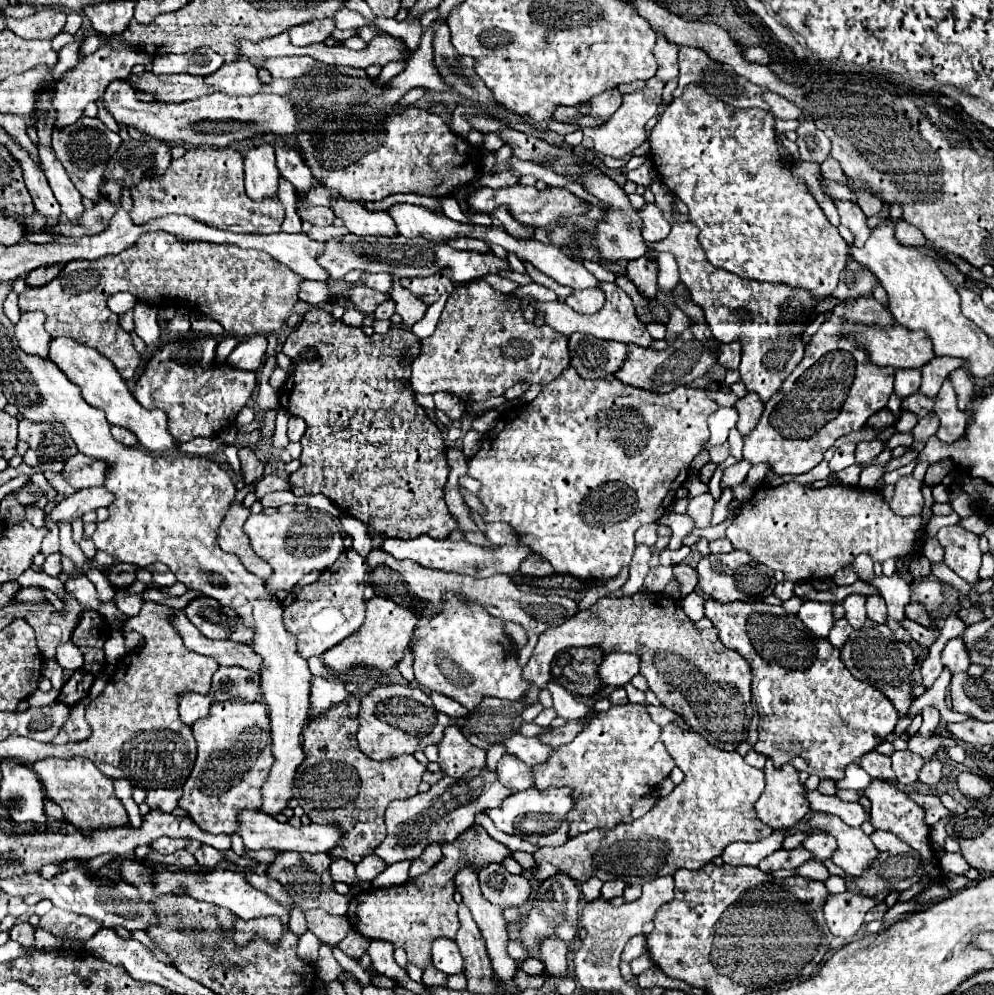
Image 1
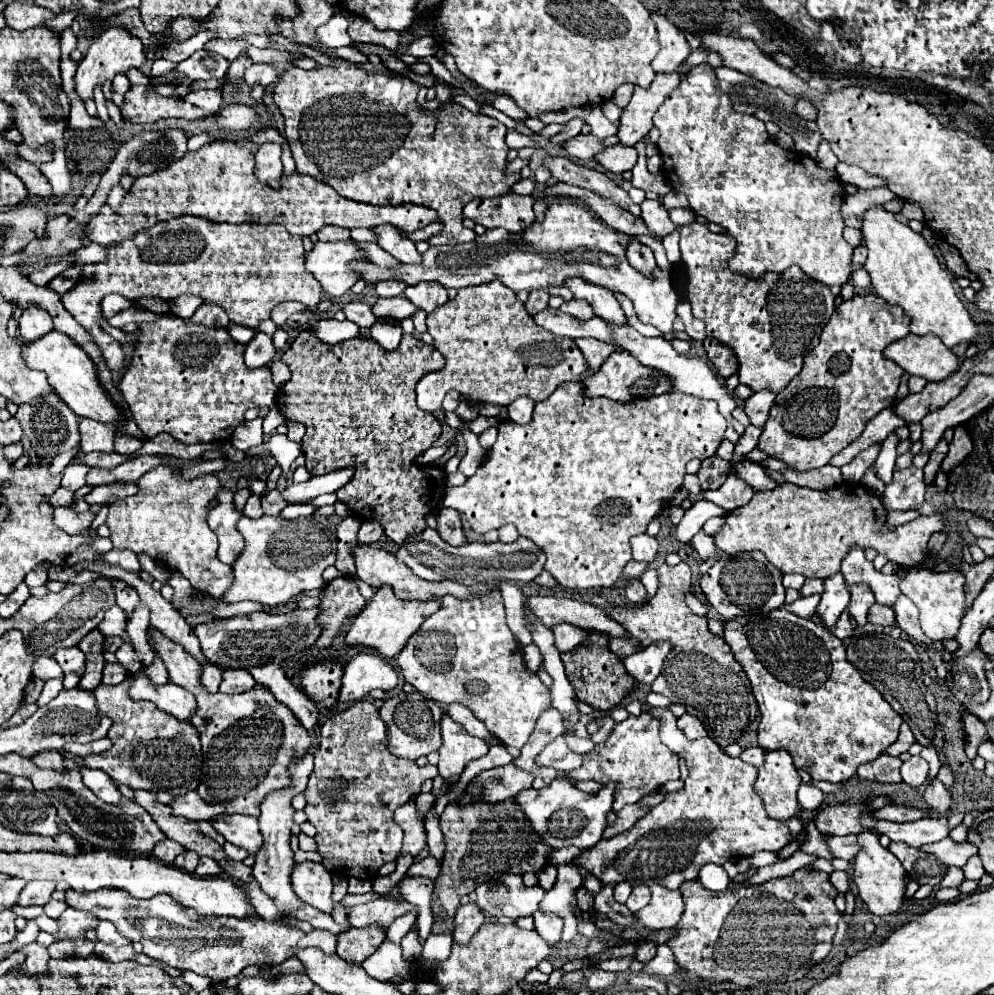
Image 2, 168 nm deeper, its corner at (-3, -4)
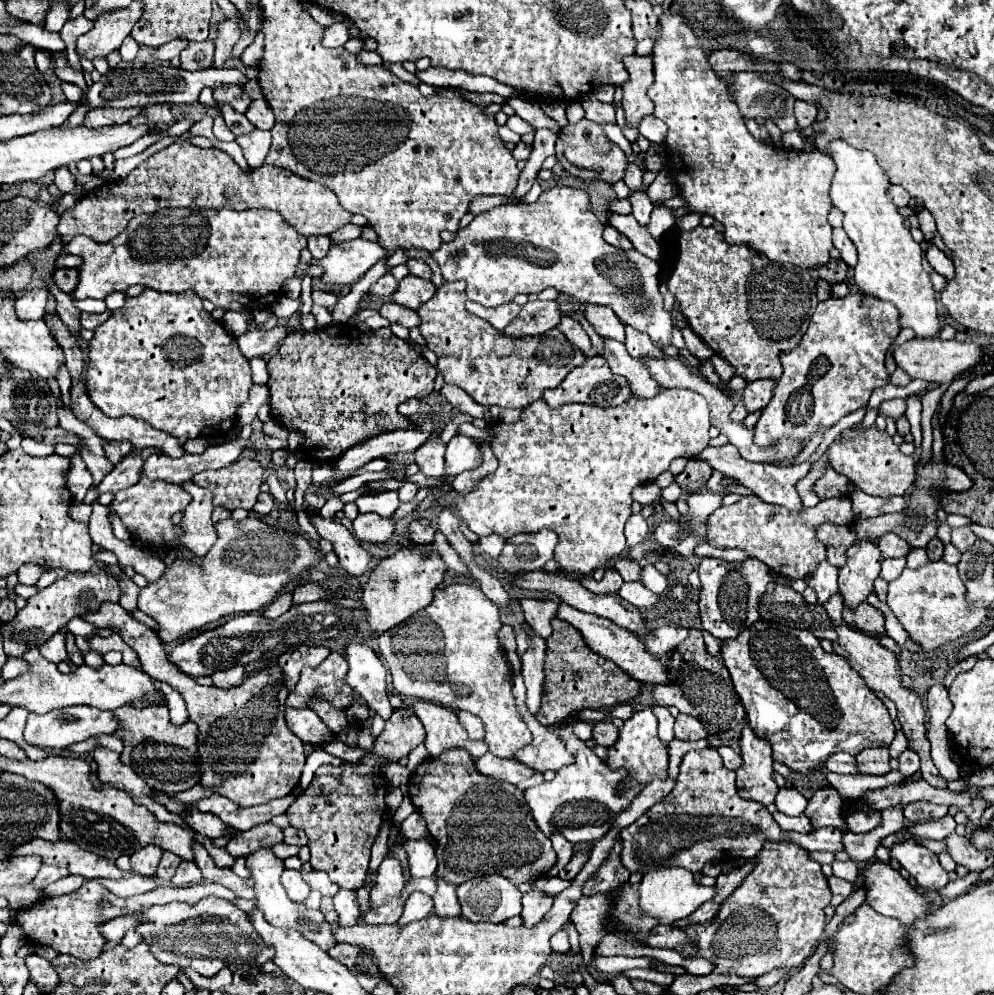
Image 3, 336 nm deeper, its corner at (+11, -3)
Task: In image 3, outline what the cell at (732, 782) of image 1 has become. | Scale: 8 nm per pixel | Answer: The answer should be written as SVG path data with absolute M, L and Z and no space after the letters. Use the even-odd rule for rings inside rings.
M716 749L686 753L672 793L668 793L664 801L652 805L638 821L622 829L620 837L622 865L630 873L640 871L642 875L664 865L684 867L696 873L712 859L720 863L730 859L752 859L762 851L766 841L790 841L806 851L842 851L840 829L824 827L812 829L810 833L782 831L764 805L742 799L736 791L736 773L722 765L722 757Z

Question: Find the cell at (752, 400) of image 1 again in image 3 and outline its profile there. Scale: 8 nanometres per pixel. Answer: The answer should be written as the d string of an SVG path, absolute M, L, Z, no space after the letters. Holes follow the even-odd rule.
M760 379L760 381L748 383L746 389L742 391L742 401L746 405L746 411L754 413L754 411L764 409L764 405L768 405L768 401L772 397L774 385L776 383L772 379Z

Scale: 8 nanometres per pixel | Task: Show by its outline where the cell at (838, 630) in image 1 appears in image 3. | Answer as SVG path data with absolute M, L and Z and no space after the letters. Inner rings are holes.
M838 593L832 595L830 601L824 603L824 609L826 609L832 625L836 625L836 627L838 625L844 625L844 619L842 619L842 601L840 601L840 595Z

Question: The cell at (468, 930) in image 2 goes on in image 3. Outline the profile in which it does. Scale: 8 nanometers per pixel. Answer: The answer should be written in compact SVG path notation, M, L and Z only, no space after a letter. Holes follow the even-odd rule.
M438 879L438 891L434 895L434 915L438 917L458 917L460 915L460 903L456 897L456 887L452 887L448 881Z

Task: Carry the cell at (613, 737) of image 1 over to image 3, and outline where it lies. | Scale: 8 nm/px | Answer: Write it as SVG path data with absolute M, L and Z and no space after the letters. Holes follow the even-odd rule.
M650 709L632 713L630 719L624 721L620 727L620 735L612 747L608 747L608 761L604 761L610 769L626 769L628 777L624 779L624 785L618 785L618 791L622 793L630 781L636 781L638 785L646 785L654 779L668 777L668 753L662 741L656 733L656 717Z

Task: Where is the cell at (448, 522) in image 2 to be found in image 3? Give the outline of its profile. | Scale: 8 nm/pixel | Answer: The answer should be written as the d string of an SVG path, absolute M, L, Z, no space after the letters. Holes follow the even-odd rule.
M416 519L408 525L408 531L410 531L410 539L414 543L420 543L420 545L430 545L434 541L434 525L428 521L428 519Z

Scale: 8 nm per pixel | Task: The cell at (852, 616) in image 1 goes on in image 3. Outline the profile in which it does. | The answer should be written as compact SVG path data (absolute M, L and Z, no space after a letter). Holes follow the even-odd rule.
M872 541L854 543L848 549L848 563L840 569L838 589L848 609L858 607L874 591L872 583L880 573L880 551Z

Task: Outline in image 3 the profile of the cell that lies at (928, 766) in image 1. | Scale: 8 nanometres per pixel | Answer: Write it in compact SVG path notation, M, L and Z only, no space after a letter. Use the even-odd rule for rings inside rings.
M914 801L914 803L910 803L910 805L904 807L904 815L912 823L944 817L946 813L948 813L946 805L934 805L934 803L928 803L928 801Z

